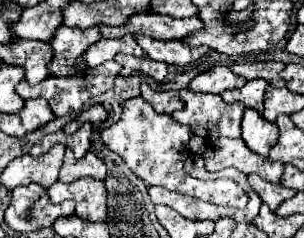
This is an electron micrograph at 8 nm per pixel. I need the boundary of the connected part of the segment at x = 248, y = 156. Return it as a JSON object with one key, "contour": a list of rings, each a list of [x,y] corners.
{"contour":[[[216,138],[208,144],[204,152],[204,162],[208,172],[218,172],[228,166],[238,168],[244,174],[258,174],[266,182],[278,184],[284,172],[284,164],[270,162],[264,156],[256,156],[256,152],[248,150],[242,138]]]}

